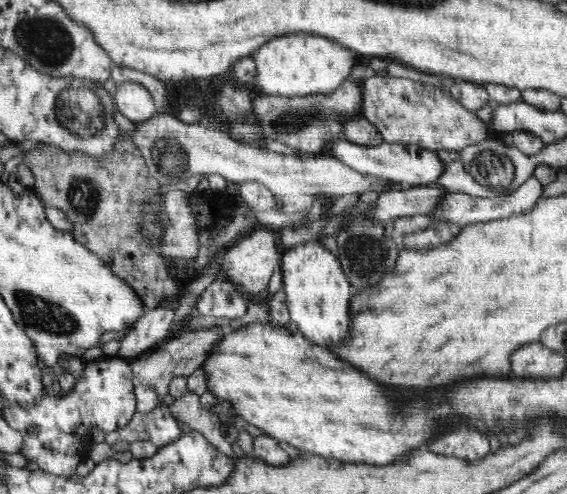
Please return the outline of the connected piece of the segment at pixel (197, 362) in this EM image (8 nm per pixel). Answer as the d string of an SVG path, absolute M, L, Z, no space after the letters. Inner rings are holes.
M220 325L200 331L184 332L173 338L168 338L156 349L130 361L137 411L141 414L148 414L150 410L154 410L156 406L160 405L162 398L169 394L170 381L175 376L188 377L190 374L194 374L194 370L201 366L209 352L226 336L223 334L224 331Z

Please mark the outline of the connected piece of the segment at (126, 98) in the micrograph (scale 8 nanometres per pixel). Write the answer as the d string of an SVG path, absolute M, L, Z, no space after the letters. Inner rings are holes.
M124 79L117 84L113 98L117 110L135 124L148 121L156 113L154 98L142 84Z

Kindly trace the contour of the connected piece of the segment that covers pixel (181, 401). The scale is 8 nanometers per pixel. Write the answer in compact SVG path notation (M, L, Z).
M189 393L177 398L167 405L177 422L188 424L191 430L197 430L204 438L211 442L224 455L234 456L231 443L223 437L221 425L223 418L208 412L202 407L198 395Z

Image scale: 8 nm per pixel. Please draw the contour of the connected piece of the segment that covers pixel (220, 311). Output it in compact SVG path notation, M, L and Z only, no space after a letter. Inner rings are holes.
M214 280L210 286L206 287L199 296L196 303L196 310L199 316L204 316L208 322L208 316L212 318L240 318L246 314L248 298L244 297L239 290L236 290L229 282L223 280Z

